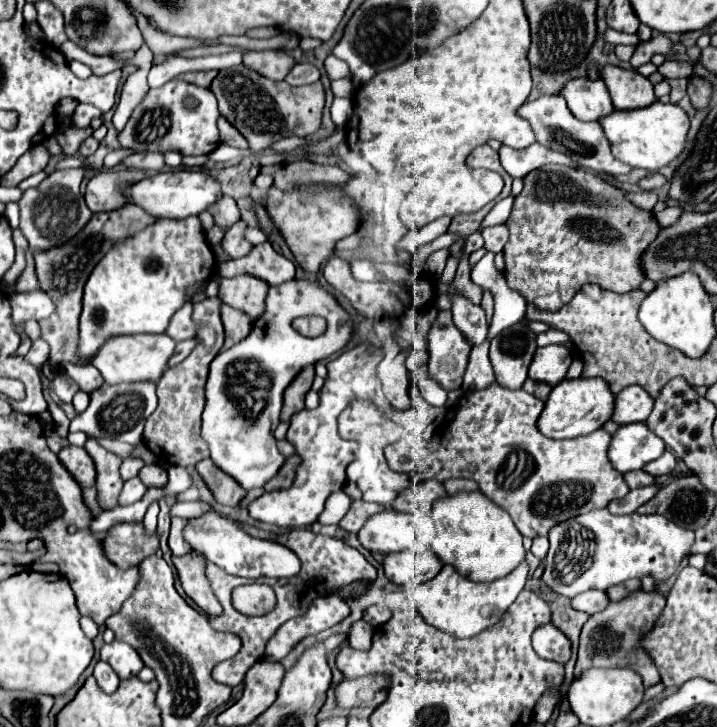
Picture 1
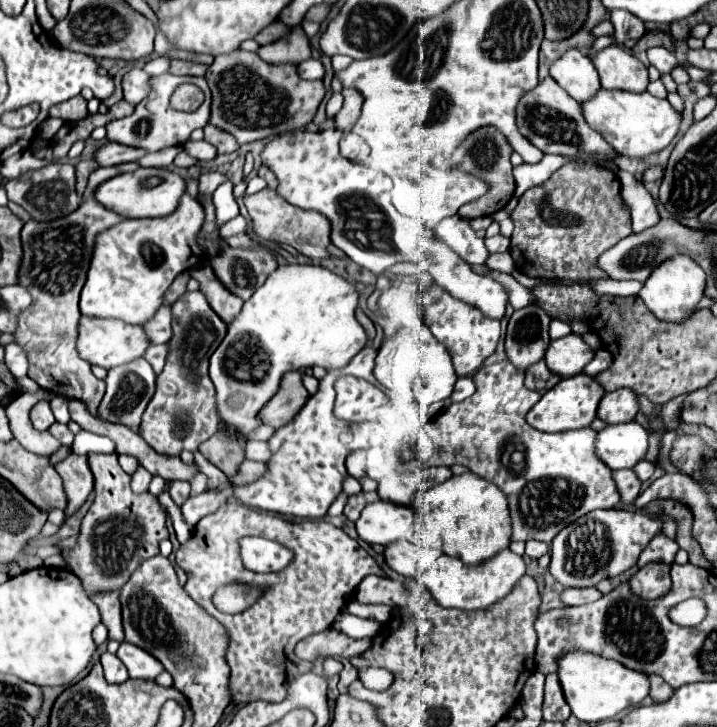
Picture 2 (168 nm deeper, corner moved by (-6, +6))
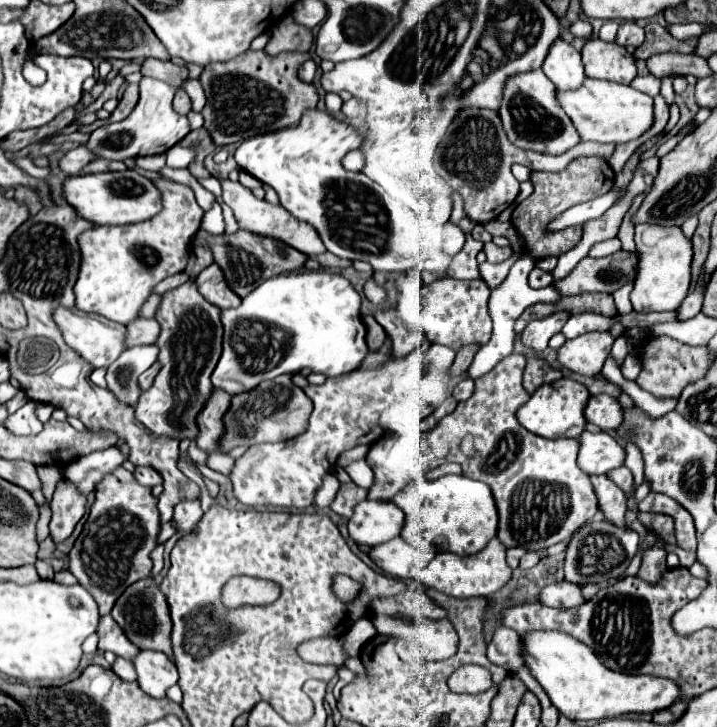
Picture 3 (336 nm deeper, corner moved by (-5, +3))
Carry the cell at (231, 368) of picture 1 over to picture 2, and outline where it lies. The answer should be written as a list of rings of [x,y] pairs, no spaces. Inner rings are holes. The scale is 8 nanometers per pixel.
[[[288,264],[278,266],[276,272],[268,276],[264,286],[260,286],[250,300],[244,302],[238,318],[228,326],[228,334],[210,358],[210,378],[216,386],[216,408],[220,422],[226,430],[236,432],[236,436],[248,444],[250,432],[260,428],[260,410],[278,392],[282,376],[290,370],[304,370],[312,366],[322,366],[326,370],[346,366],[354,354],[358,354],[366,342],[366,330],[356,320],[358,292],[354,284],[340,278],[322,266],[300,266]]]

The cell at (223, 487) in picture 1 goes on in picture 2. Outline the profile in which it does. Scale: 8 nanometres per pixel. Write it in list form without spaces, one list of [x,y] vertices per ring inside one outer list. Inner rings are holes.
[[[224,428],[218,430],[210,440],[200,446],[204,458],[208,458],[216,468],[220,468],[228,478],[236,476],[240,464],[244,462],[244,444],[234,438]]]

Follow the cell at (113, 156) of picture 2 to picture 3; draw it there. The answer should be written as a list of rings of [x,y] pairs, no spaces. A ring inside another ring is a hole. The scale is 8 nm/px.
[[[79,145],[77,149],[73,151],[67,151],[61,159],[59,159],[59,169],[67,175],[79,175],[81,169],[93,161],[93,153],[85,147],[85,145]]]

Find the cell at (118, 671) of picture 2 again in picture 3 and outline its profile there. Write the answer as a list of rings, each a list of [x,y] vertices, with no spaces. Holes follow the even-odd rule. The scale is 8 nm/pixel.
[[[117,659],[111,669],[125,681],[135,681],[137,679],[137,671],[133,669],[131,661],[127,661],[127,659]]]

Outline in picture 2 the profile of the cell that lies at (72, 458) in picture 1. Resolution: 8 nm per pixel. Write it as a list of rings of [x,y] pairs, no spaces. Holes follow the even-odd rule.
[[[72,452],[66,460],[58,462],[56,472],[64,480],[64,490],[68,496],[66,516],[70,516],[74,510],[78,510],[84,504],[84,500],[88,498],[94,486],[94,478],[88,466],[88,456]]]

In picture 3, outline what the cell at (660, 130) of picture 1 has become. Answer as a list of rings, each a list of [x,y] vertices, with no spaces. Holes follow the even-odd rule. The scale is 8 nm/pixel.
[[[587,77],[579,89],[557,89],[557,103],[573,121],[581,141],[597,143],[623,143],[641,137],[653,123],[653,99],[629,85],[613,81],[597,81]]]

